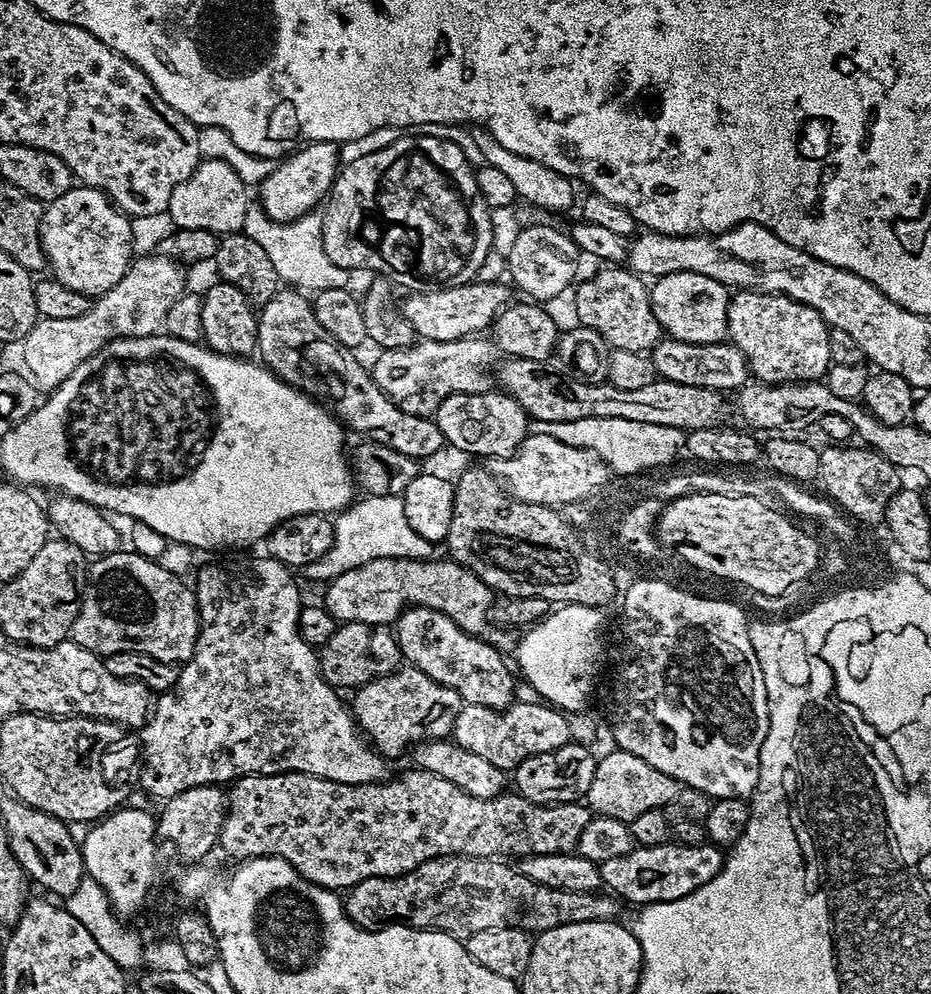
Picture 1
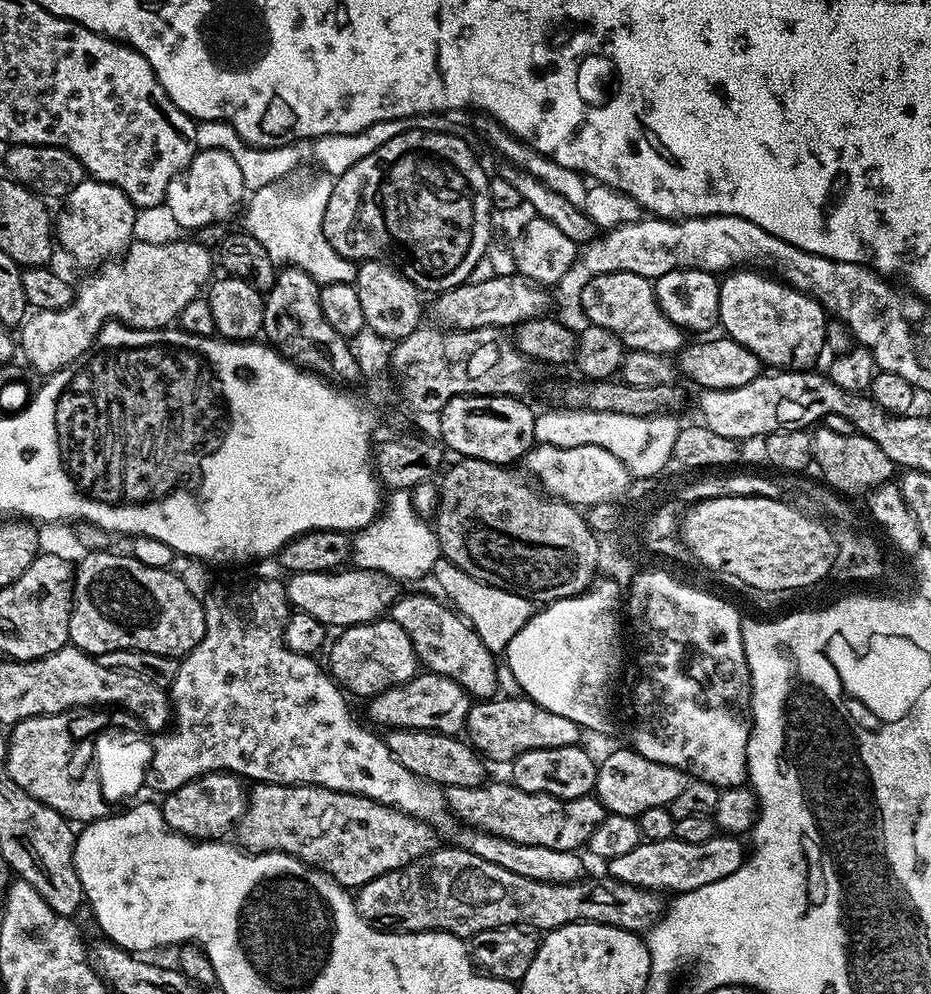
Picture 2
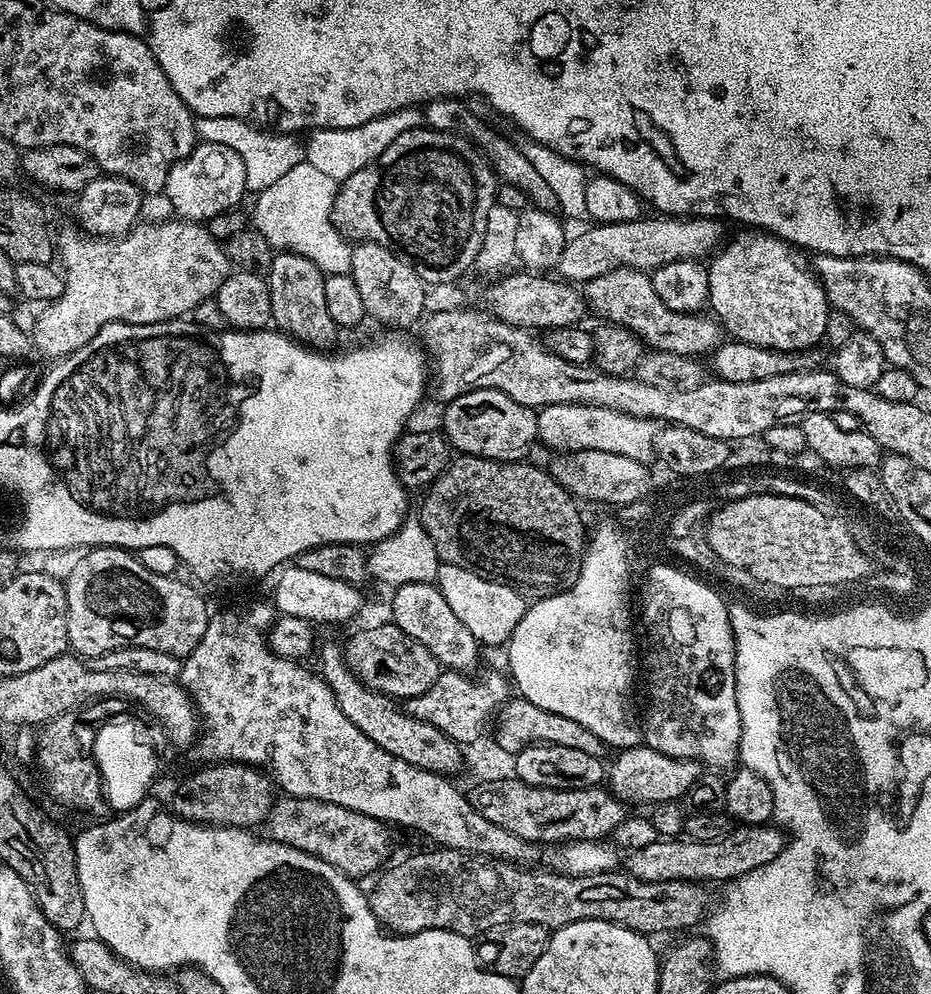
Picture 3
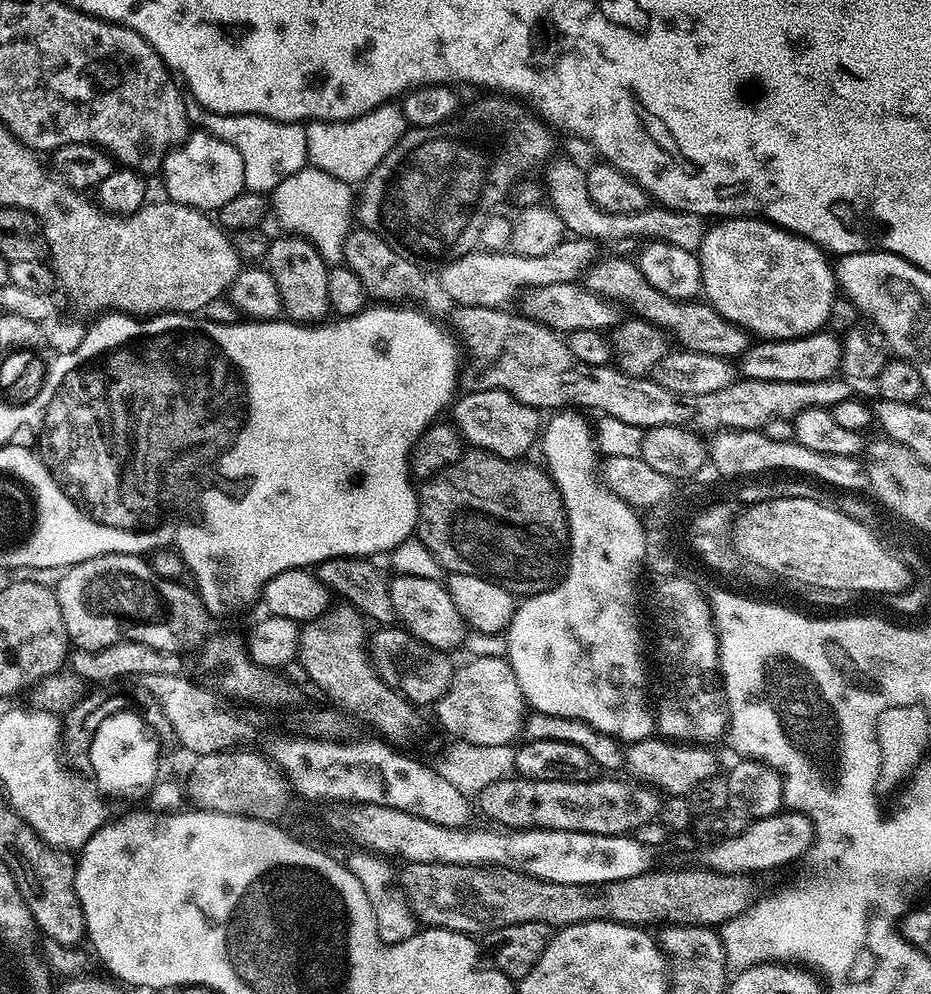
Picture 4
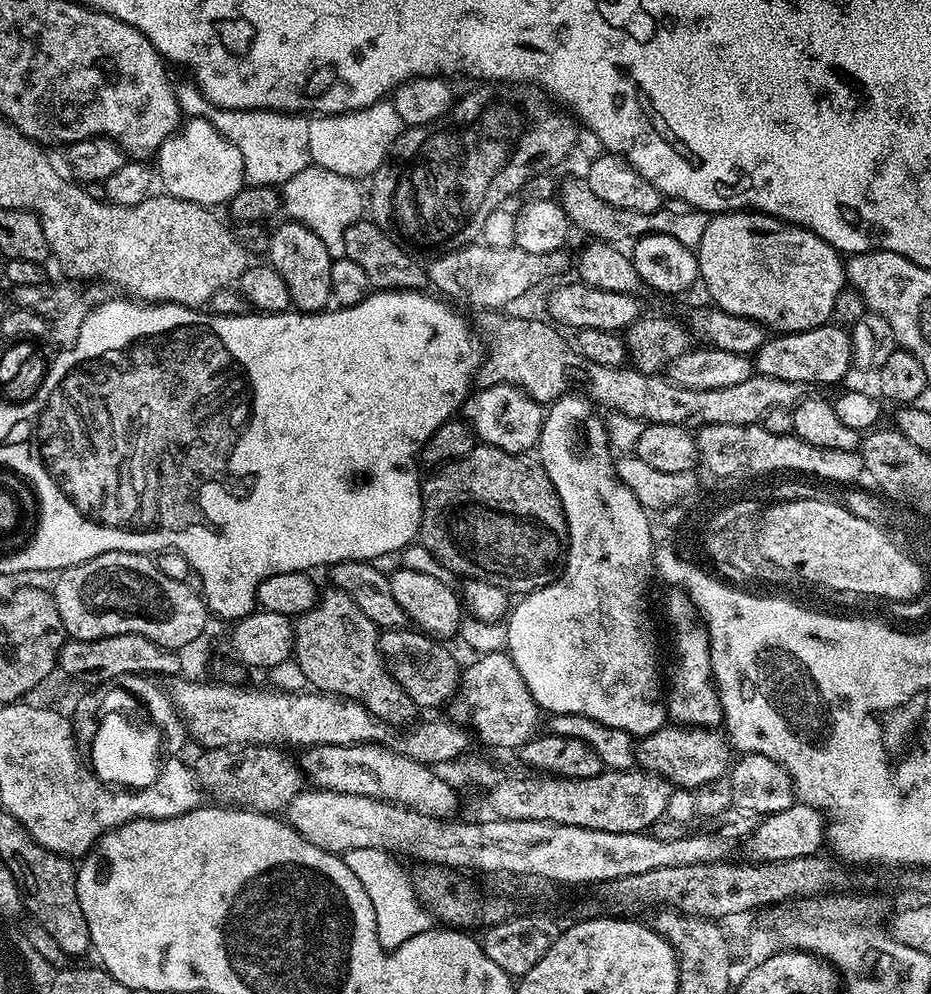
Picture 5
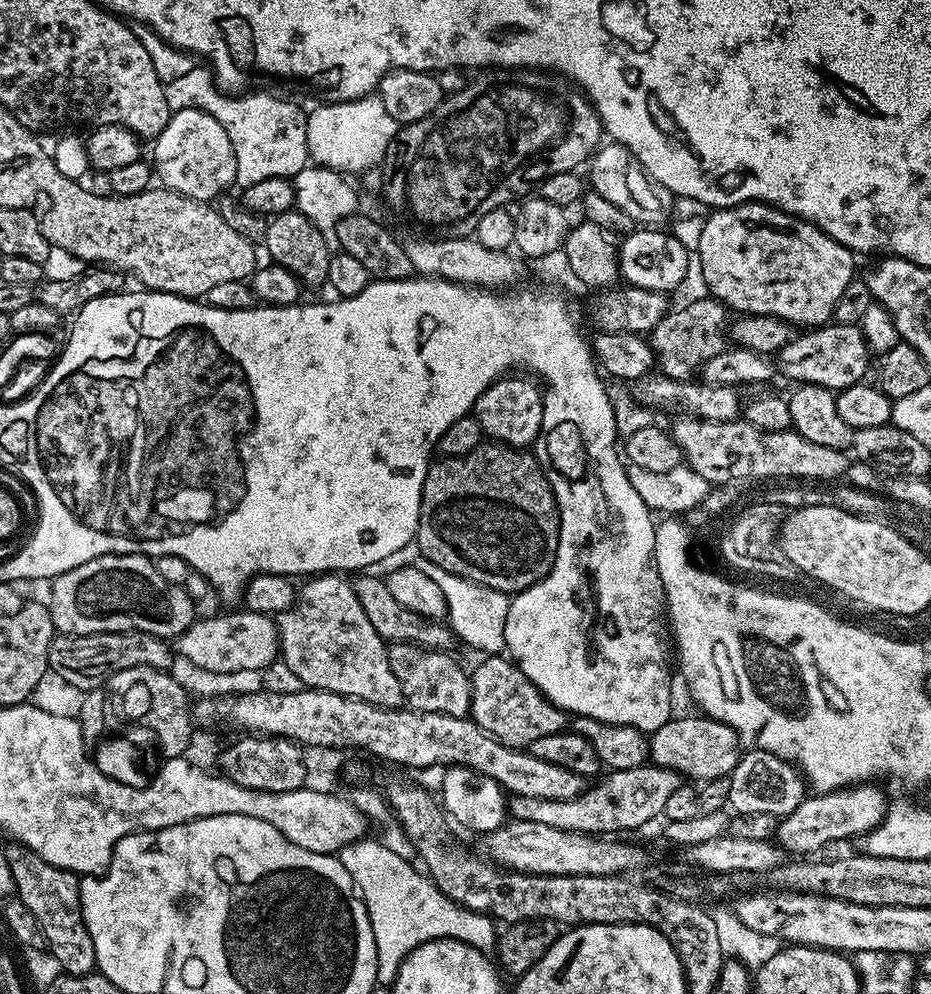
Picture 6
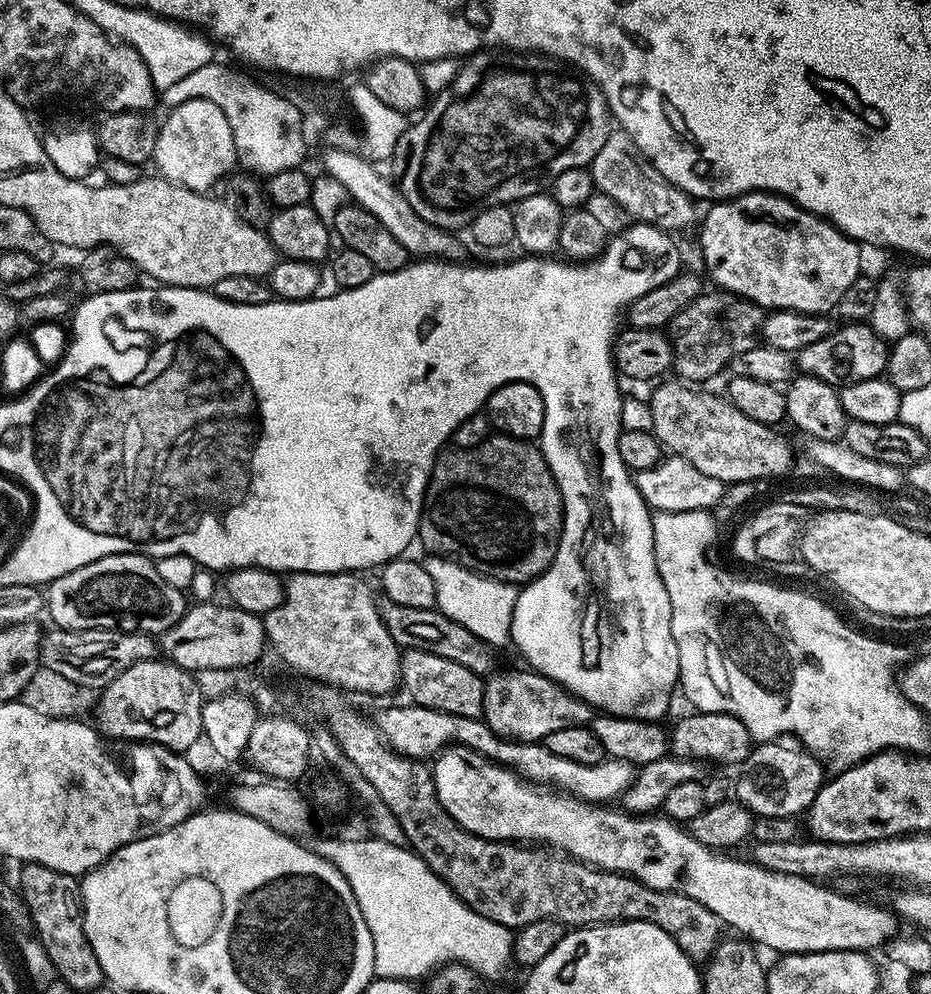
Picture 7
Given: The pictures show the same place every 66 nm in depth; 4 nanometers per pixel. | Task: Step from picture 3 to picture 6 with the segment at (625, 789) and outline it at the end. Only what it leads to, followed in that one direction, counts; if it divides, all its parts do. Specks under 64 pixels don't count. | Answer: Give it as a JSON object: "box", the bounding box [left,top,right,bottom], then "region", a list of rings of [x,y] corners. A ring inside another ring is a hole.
{"box":[648,714,742,782],"region":[[[703,714],[695,715],[677,715],[675,718],[668,720],[666,726],[658,726],[658,730],[651,733],[648,739],[649,761],[662,766],[666,770],[674,770],[680,777],[687,778],[692,782],[703,782],[713,780],[714,778],[722,778],[723,776],[731,776],[734,766],[738,766],[742,755],[740,735],[726,722],[718,722],[717,720],[713,720],[711,716]]]}

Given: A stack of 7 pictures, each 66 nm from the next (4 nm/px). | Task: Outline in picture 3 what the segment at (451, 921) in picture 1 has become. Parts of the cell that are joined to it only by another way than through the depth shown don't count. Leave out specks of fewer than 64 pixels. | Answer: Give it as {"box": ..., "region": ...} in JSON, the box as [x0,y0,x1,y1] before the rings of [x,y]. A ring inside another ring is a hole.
{"box":[367,848,710,938],"region":[[[440,848],[439,850],[434,850],[436,852],[420,852],[417,856],[408,856],[405,858],[401,864],[396,864],[391,868],[391,866],[385,867],[383,871],[379,873],[375,877],[376,885],[373,886],[372,892],[371,888],[370,891],[367,893],[368,898],[368,905],[370,906],[370,910],[374,915],[376,915],[377,920],[380,921],[381,925],[385,929],[391,930],[393,933],[396,934],[407,934],[409,932],[421,932],[422,930],[446,930],[447,932],[453,932],[454,934],[458,934],[459,936],[467,936],[469,938],[477,938],[476,936],[483,937],[485,934],[492,931],[493,928],[500,928],[504,924],[537,924],[538,926],[542,926],[543,928],[547,928],[549,930],[555,930],[561,928],[562,926],[570,926],[574,922],[582,922],[583,920],[605,920],[606,922],[610,922],[611,924],[621,924],[622,926],[626,926],[630,930],[634,930],[635,932],[643,932],[645,934],[653,934],[652,932],[680,932],[683,933],[685,930],[690,930],[694,924],[698,923],[700,920],[703,921],[705,919],[706,913],[709,911],[710,908],[710,900],[708,904],[708,892],[703,883],[694,881],[694,880],[675,880],[674,882],[642,882],[638,878],[634,878],[633,876],[629,876],[627,871],[624,870],[613,870],[610,872],[599,872],[598,874],[594,874],[593,876],[566,876],[563,875],[555,870],[547,870],[548,872],[532,872],[536,870],[529,870],[527,867],[524,866],[517,866],[514,864],[505,864],[503,860],[490,860],[487,858],[481,858],[478,856],[471,855],[467,852],[455,852],[453,848]]]}

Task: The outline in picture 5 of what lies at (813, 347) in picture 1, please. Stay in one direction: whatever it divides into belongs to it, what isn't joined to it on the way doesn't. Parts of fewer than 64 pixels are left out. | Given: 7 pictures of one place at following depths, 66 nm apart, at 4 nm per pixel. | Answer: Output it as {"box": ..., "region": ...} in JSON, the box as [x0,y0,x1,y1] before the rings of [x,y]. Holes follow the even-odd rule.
{"box":[695,210,846,334],"region":[[[737,210],[713,215],[695,254],[699,279],[702,284],[704,280],[704,288],[712,299],[709,301],[715,307],[763,324],[776,334],[814,330],[829,323],[834,298],[846,286],[846,264],[841,253],[808,229],[789,224],[778,216],[769,216],[767,212]]]}

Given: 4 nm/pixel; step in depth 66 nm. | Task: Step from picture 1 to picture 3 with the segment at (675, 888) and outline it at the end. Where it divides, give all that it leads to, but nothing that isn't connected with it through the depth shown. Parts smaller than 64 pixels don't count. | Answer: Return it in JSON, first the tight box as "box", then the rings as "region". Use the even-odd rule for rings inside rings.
{"box":[627,824,786,882],"region":[[[750,824],[736,826],[726,838],[718,838],[718,842],[694,842],[687,838],[657,838],[650,846],[642,846],[642,850],[627,853],[629,876],[642,882],[674,882],[675,880],[694,880],[709,882],[720,880],[727,882],[736,880],[742,874],[750,874],[750,870],[758,870],[758,866],[766,866],[780,853],[786,843],[786,836],[779,827],[767,824]]]}

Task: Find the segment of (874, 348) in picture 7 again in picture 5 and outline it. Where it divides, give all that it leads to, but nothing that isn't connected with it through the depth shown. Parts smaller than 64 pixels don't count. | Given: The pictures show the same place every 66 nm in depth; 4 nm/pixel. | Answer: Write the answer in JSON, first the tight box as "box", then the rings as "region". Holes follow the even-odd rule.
{"box":[754,322,854,386],"region":[[[829,322],[814,330],[773,335],[765,339],[762,347],[754,353],[754,368],[759,375],[782,378],[782,382],[798,382],[809,386],[836,384],[854,368],[849,329]]]}

